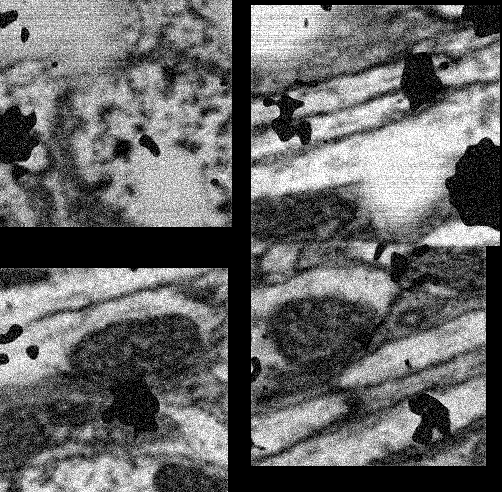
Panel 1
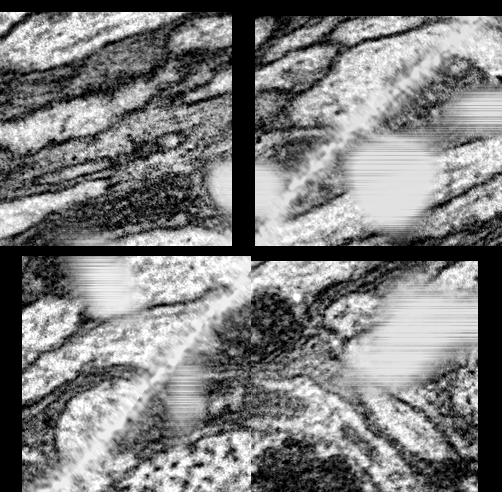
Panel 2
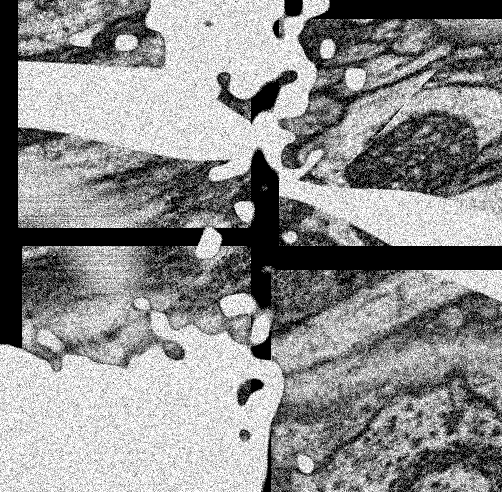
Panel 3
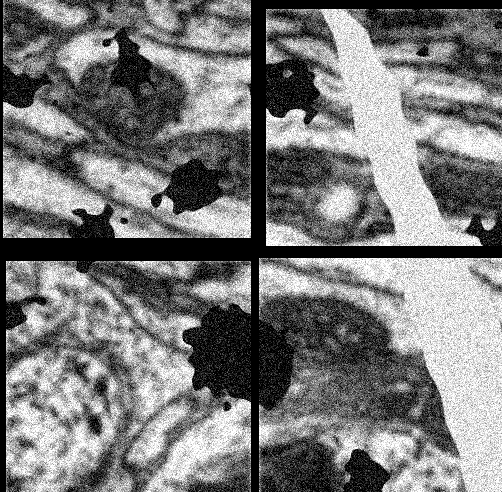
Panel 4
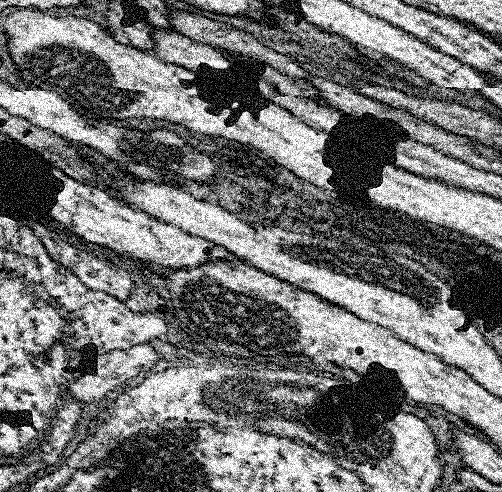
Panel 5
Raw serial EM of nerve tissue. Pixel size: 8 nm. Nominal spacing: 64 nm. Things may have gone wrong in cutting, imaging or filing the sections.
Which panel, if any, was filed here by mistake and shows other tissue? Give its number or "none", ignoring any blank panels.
none

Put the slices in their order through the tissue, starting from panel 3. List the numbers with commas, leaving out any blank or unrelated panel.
3, 2, 4, 1, 5

